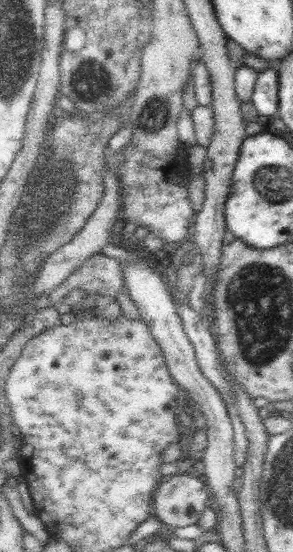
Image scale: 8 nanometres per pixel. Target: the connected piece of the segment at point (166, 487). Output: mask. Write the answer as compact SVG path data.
M189 471L164 478L154 491L153 505L162 522L184 527L198 521L209 497L204 479L200 479L200 471Z

